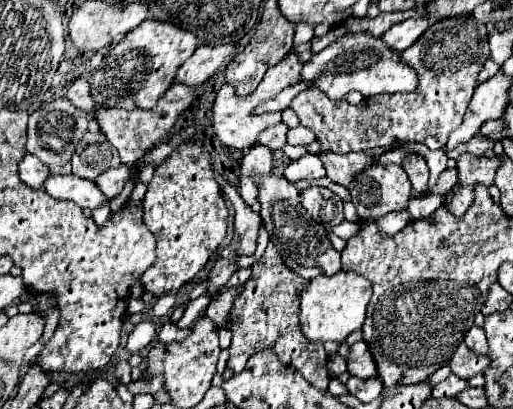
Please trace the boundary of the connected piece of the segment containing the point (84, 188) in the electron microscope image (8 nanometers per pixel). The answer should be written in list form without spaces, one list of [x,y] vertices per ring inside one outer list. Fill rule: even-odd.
[[[51,175],[45,183],[45,191],[55,199],[71,199],[87,209],[97,209],[109,203],[93,181],[79,179],[77,175]]]

